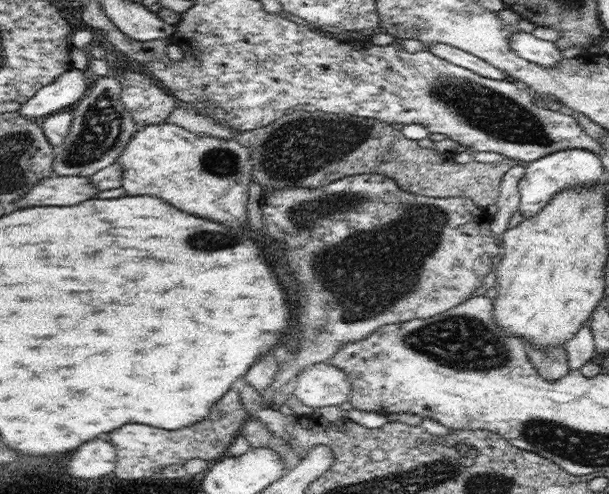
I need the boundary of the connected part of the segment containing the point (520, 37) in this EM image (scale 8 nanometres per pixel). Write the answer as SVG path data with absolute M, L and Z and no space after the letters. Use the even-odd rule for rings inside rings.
M519 31L509 39L510 49L521 58L544 67L554 67L563 60L555 42L536 38L532 33Z

